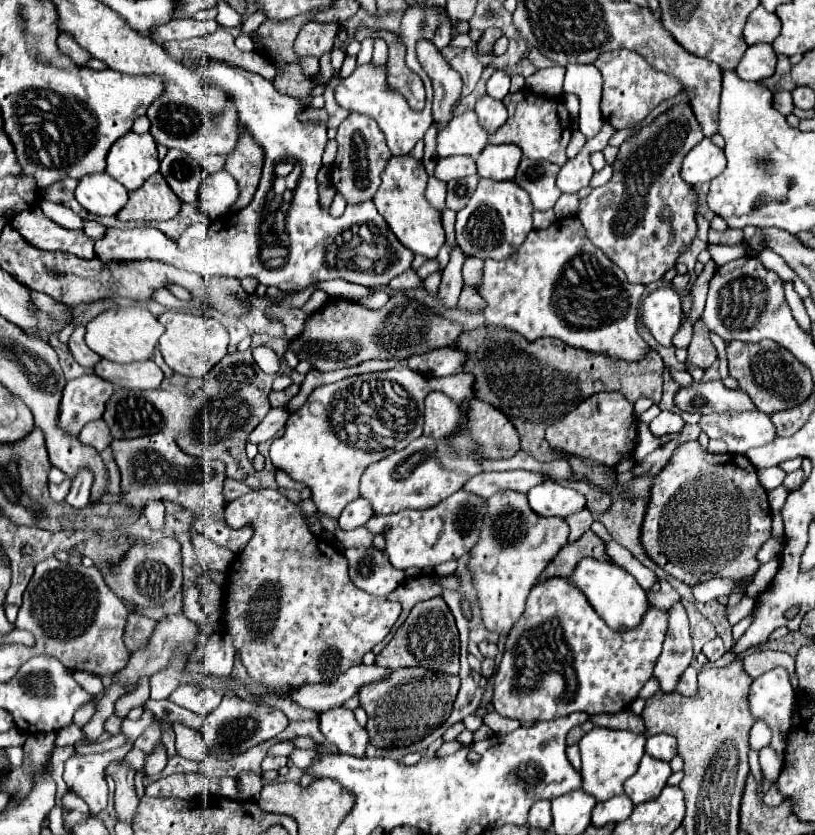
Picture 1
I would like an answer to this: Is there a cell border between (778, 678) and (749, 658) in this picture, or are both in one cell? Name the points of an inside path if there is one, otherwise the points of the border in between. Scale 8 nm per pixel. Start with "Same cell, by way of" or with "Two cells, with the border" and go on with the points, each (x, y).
Two cells, with the border (754, 680), (768, 673), (772, 668), (778, 666), (785, 667), (790, 673), (791, 684), (796, 693), (796, 698), (798, 698)

